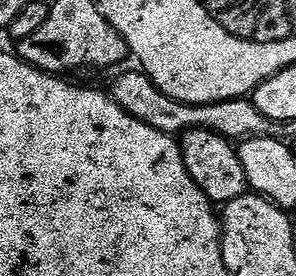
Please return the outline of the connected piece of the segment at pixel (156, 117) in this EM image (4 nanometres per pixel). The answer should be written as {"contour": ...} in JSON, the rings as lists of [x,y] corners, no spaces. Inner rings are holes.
{"contour":[[[133,70],[116,76],[114,84],[108,87],[108,94],[129,115],[144,121],[144,125],[152,125],[152,129],[160,129],[160,133],[178,137],[184,131],[208,129],[231,141],[249,139],[251,135],[273,136],[275,134],[275,124],[266,119],[249,98],[229,99],[223,103],[209,103],[208,105],[181,103],[165,95],[141,70]]]}

